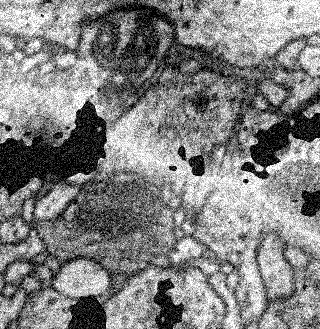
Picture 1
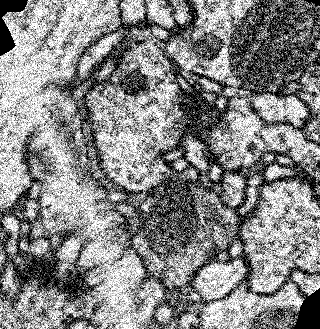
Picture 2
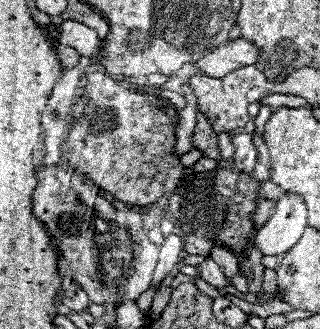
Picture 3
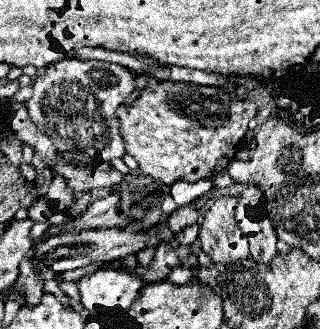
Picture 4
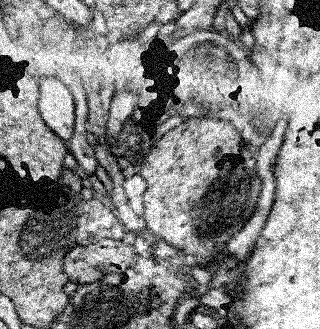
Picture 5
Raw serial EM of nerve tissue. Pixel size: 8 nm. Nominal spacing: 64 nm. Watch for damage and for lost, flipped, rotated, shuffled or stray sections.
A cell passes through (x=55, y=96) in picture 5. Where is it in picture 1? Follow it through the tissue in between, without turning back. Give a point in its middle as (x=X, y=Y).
(x=83, y=277)

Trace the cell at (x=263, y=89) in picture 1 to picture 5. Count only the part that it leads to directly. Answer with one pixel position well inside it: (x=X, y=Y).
(x=203, y=322)

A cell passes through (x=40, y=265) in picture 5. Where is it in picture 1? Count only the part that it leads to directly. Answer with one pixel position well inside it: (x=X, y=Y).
(x=318, y=326)

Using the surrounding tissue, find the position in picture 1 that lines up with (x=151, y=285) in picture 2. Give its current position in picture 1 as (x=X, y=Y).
(x=46, y=236)

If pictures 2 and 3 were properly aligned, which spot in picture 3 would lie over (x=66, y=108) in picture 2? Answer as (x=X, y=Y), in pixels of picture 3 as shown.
(x=57, y=169)

